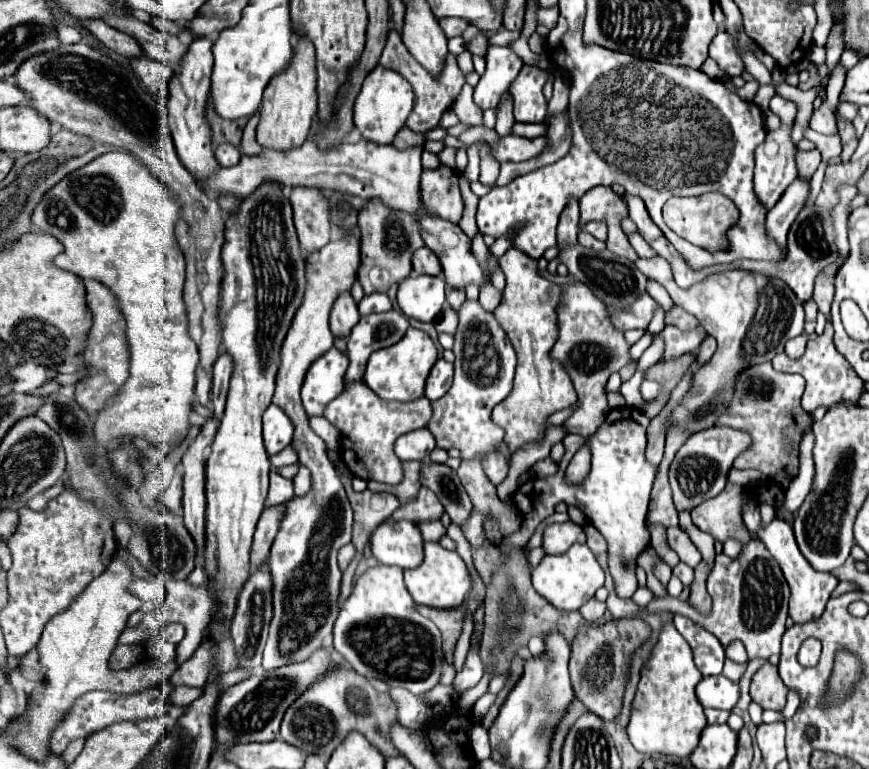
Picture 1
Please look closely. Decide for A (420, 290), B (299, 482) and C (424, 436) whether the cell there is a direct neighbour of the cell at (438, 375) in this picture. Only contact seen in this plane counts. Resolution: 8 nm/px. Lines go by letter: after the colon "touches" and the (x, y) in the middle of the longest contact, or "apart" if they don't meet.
A: apart
B: apart
C: apart

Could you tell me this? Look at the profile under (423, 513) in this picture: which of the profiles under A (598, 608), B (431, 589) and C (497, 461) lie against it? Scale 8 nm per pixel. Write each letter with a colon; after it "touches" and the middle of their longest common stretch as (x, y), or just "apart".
A: apart
B: apart
C: apart

